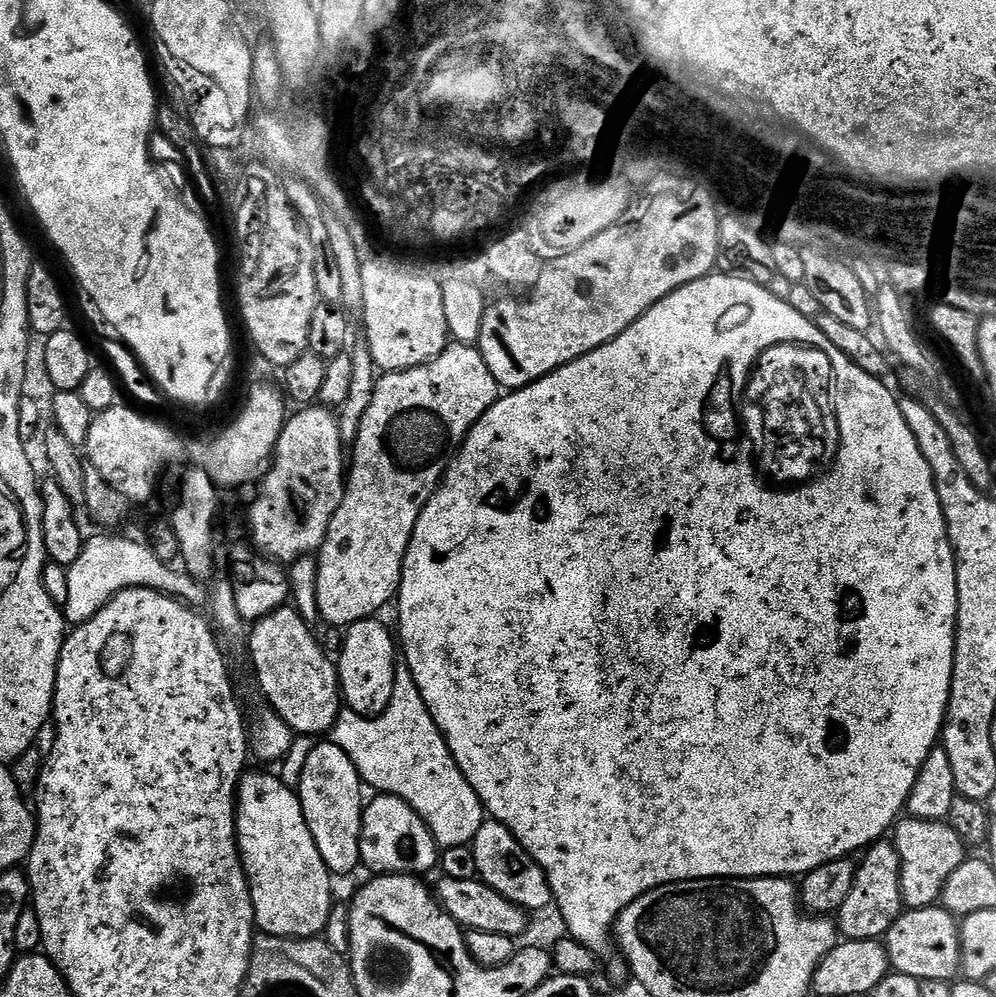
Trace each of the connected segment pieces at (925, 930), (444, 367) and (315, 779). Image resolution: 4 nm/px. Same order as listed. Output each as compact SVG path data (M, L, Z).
M943 906L905 911L894 926L890 926L886 937L891 971L901 972L918 981L955 981L960 972L960 926L961 921Z
M455 342L449 343L448 347L442 350L442 354L438 354L433 360L422 366L414 366L405 372L385 372L377 379L370 406L367 407L366 414L362 416L362 422L358 426L358 434L350 448L350 467L346 472L344 497L326 530L326 536L316 562L318 570L317 606L320 611L320 620L323 623L333 624L334 627L340 628L339 630L347 629L349 624L380 614L380 611L387 606L388 599L391 596L393 599L397 595L404 555L408 549L410 538L414 534L414 526L418 522L426 502L436 493L436 487L443 480L444 473L448 471L448 465L452 463L453 456L460 450L460 445L468 437L468 431L472 429L472 425L478 422L478 418L482 418L482 414L486 414L486 410L490 410L490 406L496 404L501 395L500 383L494 378L494 374L490 374L490 366L486 366L479 347Z
M331 742L317 743L310 750L300 775L298 795L310 826L310 834L314 834L318 854L322 854L322 862L326 862L329 872L337 877L361 867L360 831L366 803L363 791L365 789L354 762L350 762L350 758L338 745Z

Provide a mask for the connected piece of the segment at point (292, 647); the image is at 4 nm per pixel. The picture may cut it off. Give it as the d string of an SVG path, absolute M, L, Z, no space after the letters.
M285 606L271 612L266 618L255 621L246 636L246 652L252 655L252 664L256 667L256 680L264 691L267 707L272 708L282 717L293 733L301 736L319 736L331 731L342 711L340 695L340 677L335 663L328 661L326 653L320 649L318 641L312 637L313 629L299 616L295 607Z

